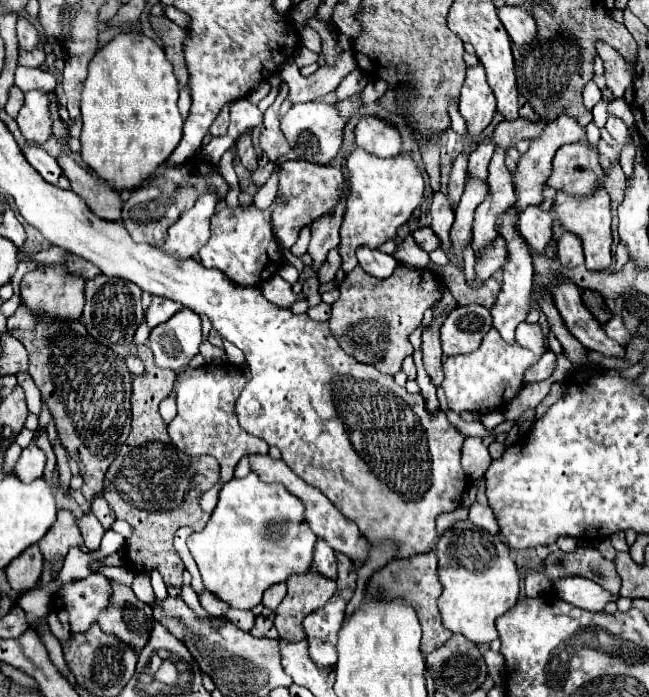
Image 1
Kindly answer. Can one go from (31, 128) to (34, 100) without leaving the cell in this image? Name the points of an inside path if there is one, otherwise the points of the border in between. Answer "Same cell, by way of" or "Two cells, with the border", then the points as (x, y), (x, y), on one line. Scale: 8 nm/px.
Same cell, by way of (34, 119)

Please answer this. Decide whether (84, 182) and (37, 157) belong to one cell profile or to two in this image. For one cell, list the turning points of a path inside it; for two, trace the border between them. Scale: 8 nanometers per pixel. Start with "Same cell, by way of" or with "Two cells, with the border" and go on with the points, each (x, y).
Two cells, with the border (56, 159), (57, 163), (60, 165), (60, 168), (62, 168), (62, 170), (64, 171), (66, 178), (69, 180), (69, 189)

